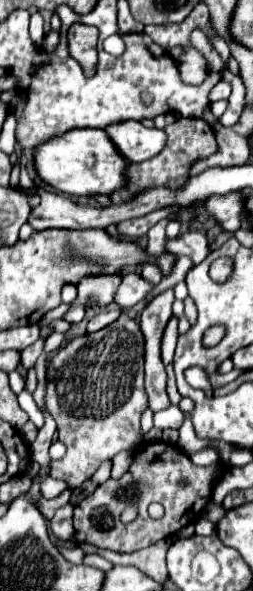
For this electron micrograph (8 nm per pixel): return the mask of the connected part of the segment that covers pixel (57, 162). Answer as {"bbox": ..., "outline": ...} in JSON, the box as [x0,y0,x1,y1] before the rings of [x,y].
{"bbox":[34,128,128,196],"outline":[[[74,128],[52,140],[42,142],[34,148],[34,168],[38,176],[68,196],[90,196],[90,194],[110,194],[122,186],[124,168],[128,162],[112,148],[104,130],[96,128]]]}

